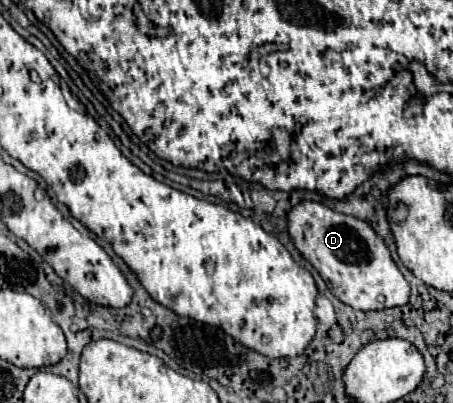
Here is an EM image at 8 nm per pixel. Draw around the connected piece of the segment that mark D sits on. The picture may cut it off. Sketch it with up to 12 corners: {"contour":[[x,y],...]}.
{"contour":[[300,202],[288,232],[356,310],[410,300],[370,224]]}

